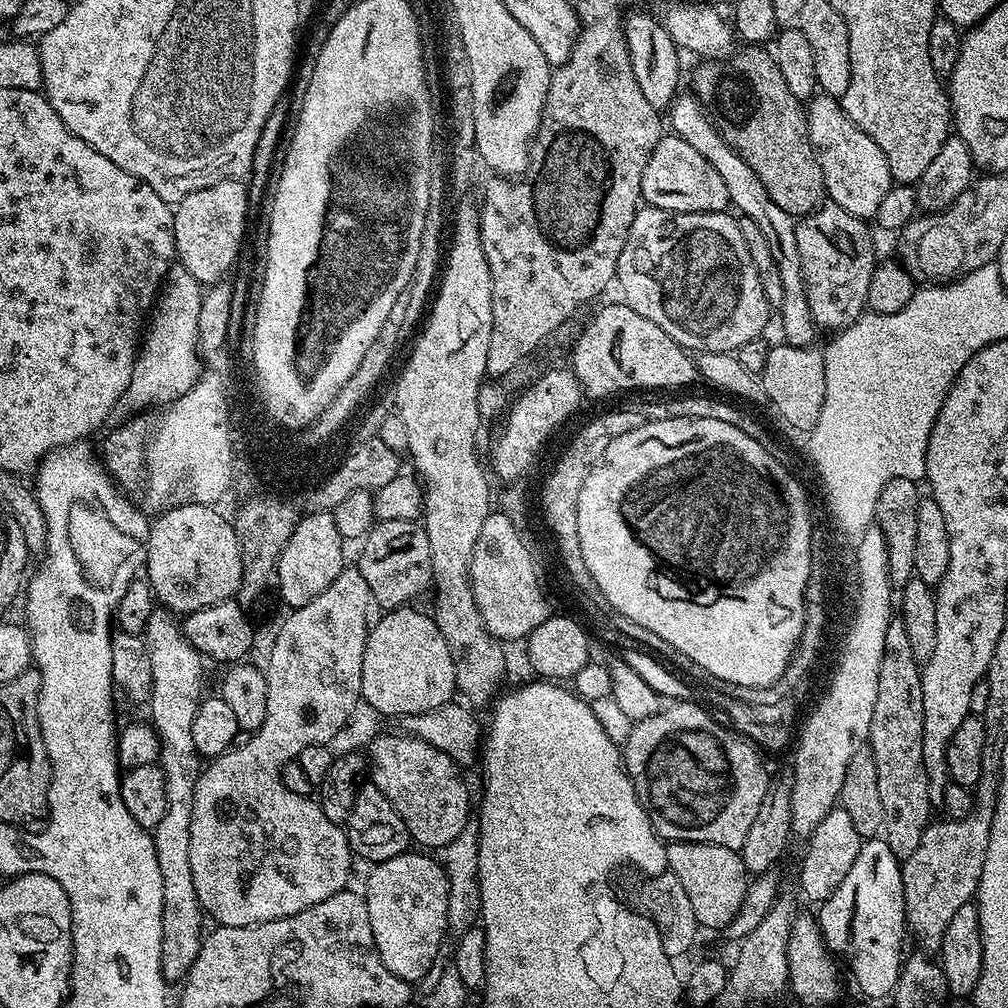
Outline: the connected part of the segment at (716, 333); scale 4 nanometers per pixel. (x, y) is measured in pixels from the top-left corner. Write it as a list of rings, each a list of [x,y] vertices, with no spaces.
[[[651,206],[637,207],[626,246],[618,254],[614,280],[617,285],[620,283],[623,303],[642,314],[642,318],[650,318],[654,326],[662,326],[674,342],[696,354],[735,354],[746,342],[757,339],[768,324],[770,309],[762,294],[758,270],[754,270],[750,250],[746,250],[739,219],[728,215],[727,211],[667,212]]]

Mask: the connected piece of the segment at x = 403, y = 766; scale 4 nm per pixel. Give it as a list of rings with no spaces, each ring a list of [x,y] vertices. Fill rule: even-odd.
[[[380,734],[370,745],[370,782],[390,798],[390,806],[398,810],[402,822],[406,822],[406,830],[413,841],[416,840],[421,849],[437,848],[443,850],[458,834],[462,833],[463,827],[470,817],[468,803],[470,797],[467,786],[464,785],[464,778],[461,769],[442,750],[418,739],[416,736],[397,734],[398,736],[385,736]]]

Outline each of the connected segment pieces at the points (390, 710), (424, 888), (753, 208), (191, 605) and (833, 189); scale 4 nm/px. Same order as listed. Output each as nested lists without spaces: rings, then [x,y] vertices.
[[[415,607],[393,608],[383,613],[380,621],[373,623],[368,630],[366,650],[362,654],[362,700],[369,703],[381,717],[422,714],[423,711],[434,711],[449,703],[457,695],[454,658],[450,658],[450,646],[442,638],[435,619],[424,612],[415,612]]]
[[[409,850],[394,858],[386,858],[371,865],[366,899],[370,910],[370,930],[374,934],[374,946],[382,958],[382,966],[409,982],[419,982],[441,955],[440,943],[444,932],[449,931],[447,920],[448,880],[443,863],[431,860],[431,855],[420,850]]]
[[[677,95],[672,101],[670,115],[672,115],[671,131],[681,136],[714,170],[722,177],[722,183],[726,185],[728,203],[740,216],[750,218],[758,230],[766,237],[766,246],[770,246],[770,255],[778,266],[778,275],[782,277],[782,306],[778,310],[780,316],[780,328],[784,331],[783,339],[794,347],[805,347],[813,343],[812,339],[818,335],[818,329],[810,314],[810,302],[806,298],[806,286],[802,274],[802,258],[798,258],[798,234],[796,233],[797,217],[786,214],[782,206],[774,203],[774,198],[766,194],[766,186],[762,186],[762,178],[746,166],[743,156],[738,153],[724,140],[724,135],[714,123],[703,104],[696,99],[695,95]]]
[[[185,502],[180,504],[177,508],[168,506],[159,513],[157,520],[151,521],[148,529],[148,546],[146,549],[146,579],[152,592],[156,595],[156,602],[159,607],[167,608],[173,614],[187,614],[190,612],[197,612],[203,608],[209,608],[215,604],[222,604],[226,600],[231,600],[237,595],[237,592],[243,582],[243,560],[240,557],[239,538],[236,537],[235,530],[227,519],[225,521],[215,511],[217,510],[211,504],[194,504]]]
[[[816,94],[807,101],[806,111],[810,142],[822,166],[827,199],[859,220],[875,217],[878,206],[882,206],[882,198],[886,198],[886,190],[890,190],[894,183],[886,154],[878,150],[878,142],[874,142],[870,134],[858,130],[858,126],[850,122],[837,97]]]

